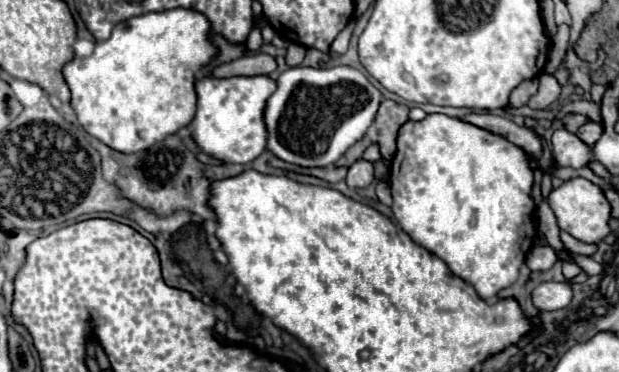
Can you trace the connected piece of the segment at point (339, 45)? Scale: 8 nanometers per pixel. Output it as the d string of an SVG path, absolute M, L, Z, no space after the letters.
M353 17L351 21L347 23L347 27L333 39L333 43L329 45L329 51L337 53L337 55L343 55L343 53L347 51L347 45L349 45L351 39L351 31L354 30L356 20L356 17Z

